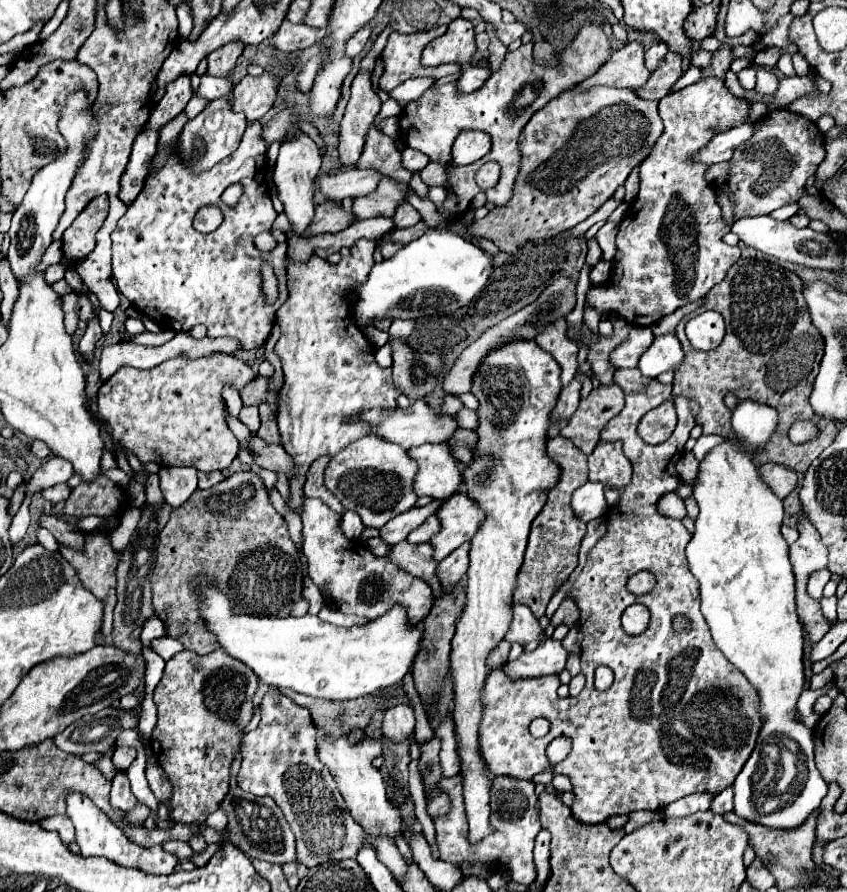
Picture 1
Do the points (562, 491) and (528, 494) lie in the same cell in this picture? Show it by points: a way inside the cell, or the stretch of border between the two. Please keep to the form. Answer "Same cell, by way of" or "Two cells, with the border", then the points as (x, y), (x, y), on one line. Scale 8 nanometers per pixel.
Two cells, with the border (518, 573), (524, 562), (532, 521), (534, 521), (542, 507), (546, 504), (548, 491), (554, 487), (559, 479), (558, 466), (547, 456), (547, 440)

